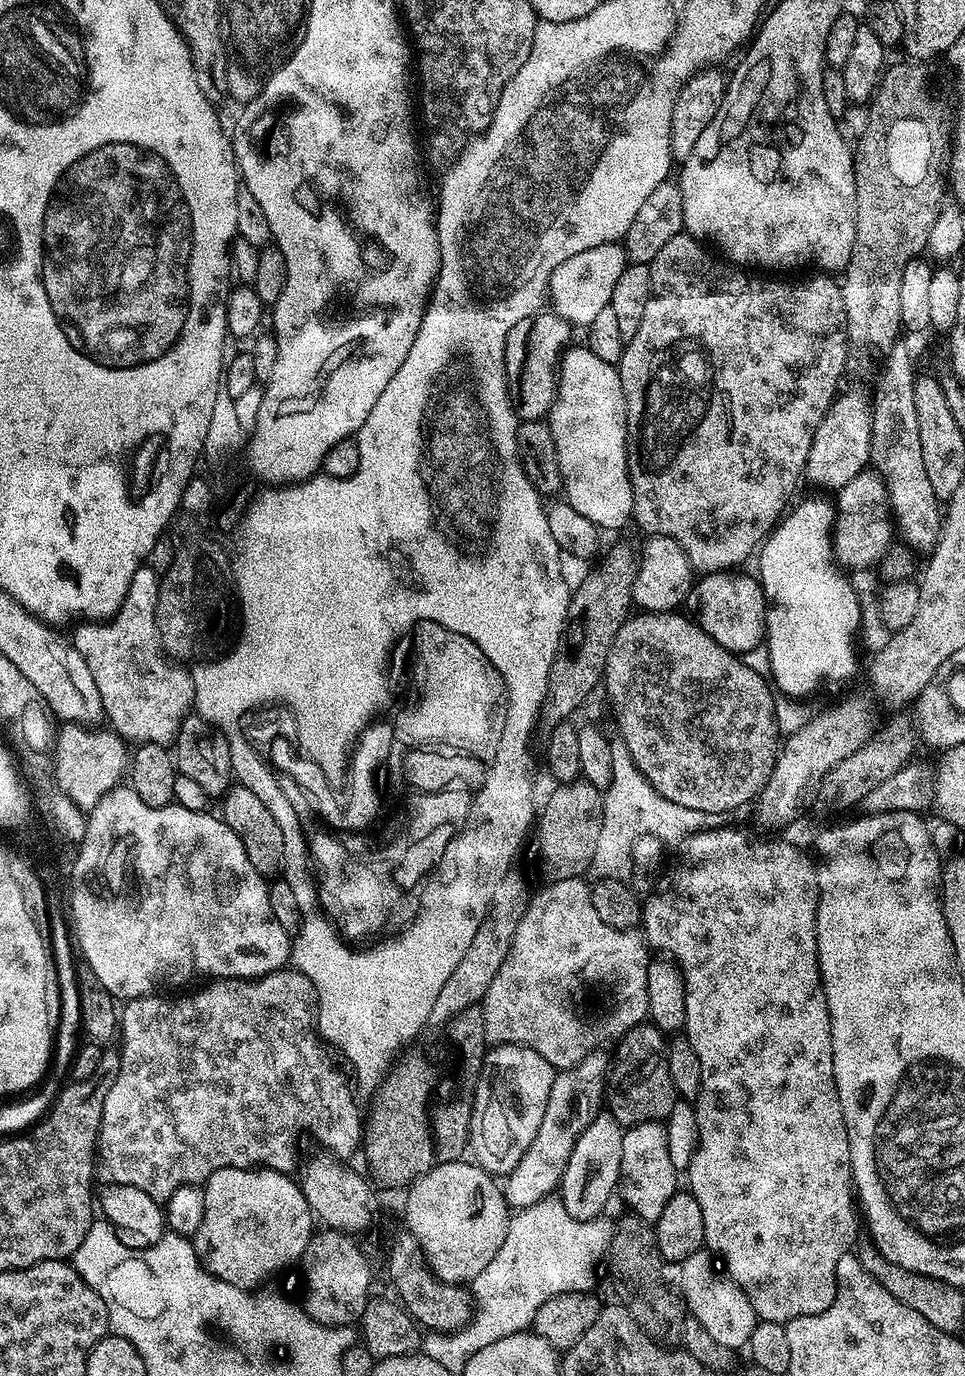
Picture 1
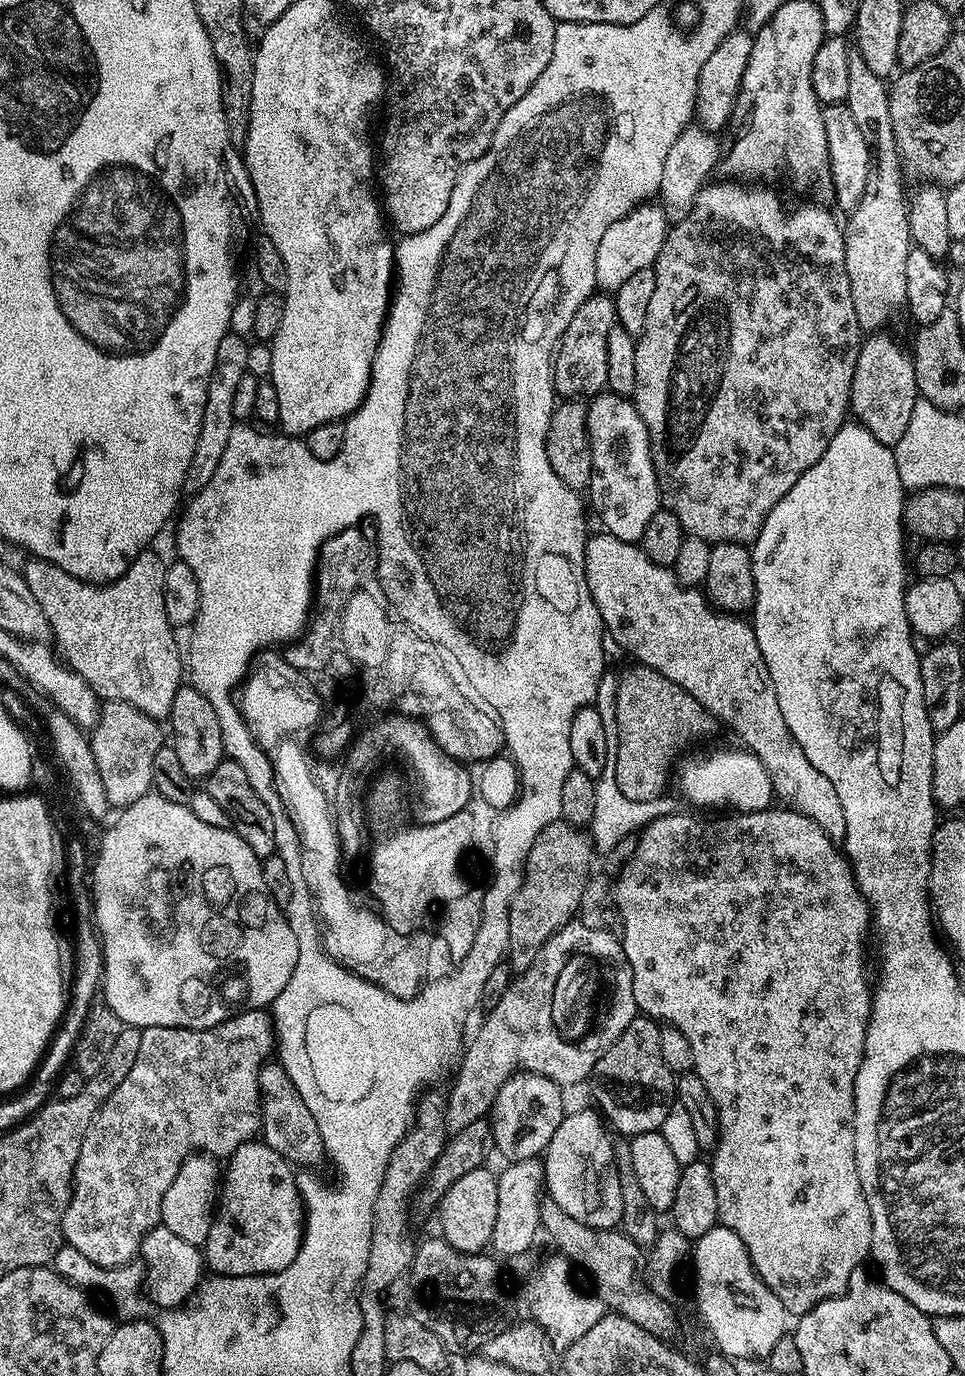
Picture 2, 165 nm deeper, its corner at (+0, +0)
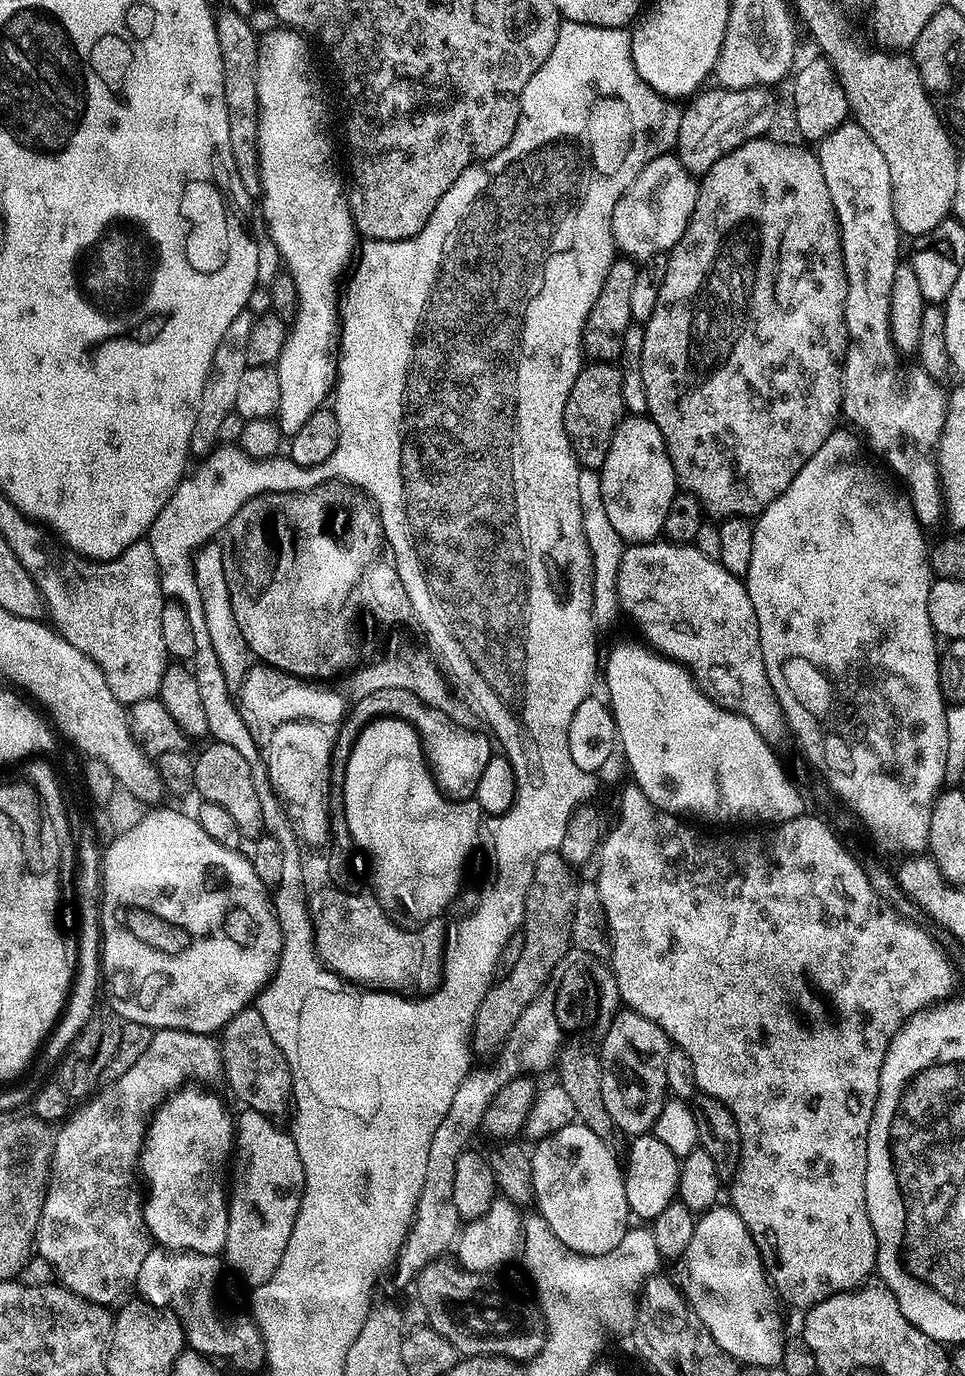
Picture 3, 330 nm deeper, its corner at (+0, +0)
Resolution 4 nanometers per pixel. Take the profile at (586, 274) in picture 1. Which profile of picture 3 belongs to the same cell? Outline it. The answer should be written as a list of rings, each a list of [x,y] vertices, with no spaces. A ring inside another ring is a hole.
[[[665,154],[651,160],[614,206],[612,233],[617,249],[640,262],[671,252],[694,214],[699,193],[697,177],[688,171],[679,155]]]

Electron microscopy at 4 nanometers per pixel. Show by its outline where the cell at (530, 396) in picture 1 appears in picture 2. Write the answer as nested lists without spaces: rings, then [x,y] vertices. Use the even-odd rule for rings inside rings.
[[[594,294],[582,302],[582,306],[578,306],[578,314],[570,318],[570,326],[566,326],[552,361],[557,397],[591,398],[605,391],[610,330],[616,324],[616,301],[611,295]]]

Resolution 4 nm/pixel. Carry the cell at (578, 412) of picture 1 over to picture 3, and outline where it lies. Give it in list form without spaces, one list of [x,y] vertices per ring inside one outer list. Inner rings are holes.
[[[625,415],[610,442],[610,454],[599,468],[602,504],[614,530],[626,542],[647,544],[663,533],[666,513],[675,498],[678,485],[662,430],[648,416]]]

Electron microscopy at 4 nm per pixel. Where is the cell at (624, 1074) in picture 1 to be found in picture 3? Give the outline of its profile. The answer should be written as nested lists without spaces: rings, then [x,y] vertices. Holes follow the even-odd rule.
[[[631,1010],[617,1011],[602,1035],[604,1041],[598,1044],[598,1051],[602,1066],[602,1099],[606,1102],[606,1111],[610,1113],[617,1129],[625,1132],[625,1137],[651,1133],[669,1095],[666,1082],[669,1038],[650,1018]]]

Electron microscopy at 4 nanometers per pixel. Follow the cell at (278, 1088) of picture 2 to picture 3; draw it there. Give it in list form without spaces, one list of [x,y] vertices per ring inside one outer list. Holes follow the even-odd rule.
[[[249,1006],[234,1014],[219,1033],[218,1040],[223,1079],[228,1079],[233,1094],[244,1103],[243,1107],[273,1118],[280,1118],[284,1111],[285,1115],[292,1099],[290,1066],[274,1038],[270,1038],[259,1007]]]

